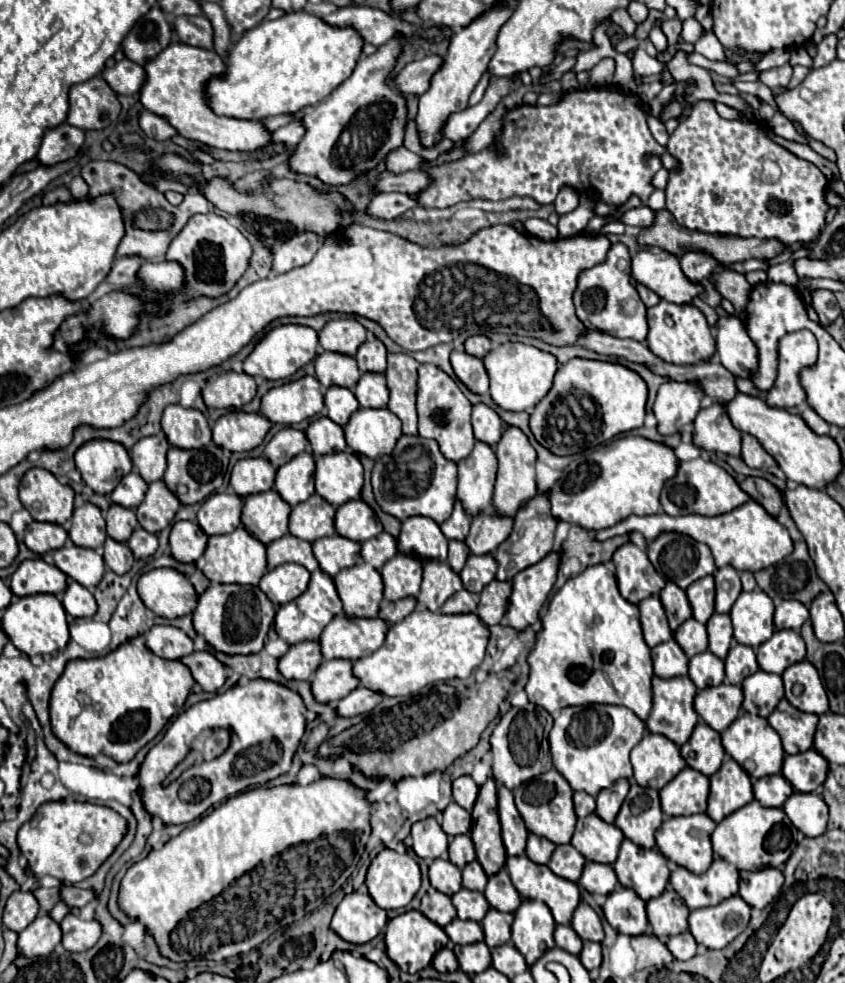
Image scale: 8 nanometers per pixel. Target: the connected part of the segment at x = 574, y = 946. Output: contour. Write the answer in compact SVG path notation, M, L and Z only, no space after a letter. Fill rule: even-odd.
M557 926L555 928L555 944L563 950L567 950L569 954L579 954L583 948L581 938L577 936L577 932L571 926Z

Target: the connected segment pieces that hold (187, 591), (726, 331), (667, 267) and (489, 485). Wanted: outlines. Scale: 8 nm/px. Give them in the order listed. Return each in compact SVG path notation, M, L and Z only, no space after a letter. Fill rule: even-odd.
M175 568L145 572L137 582L137 592L151 612L169 620L191 614L197 606L193 584Z
M731 316L731 318L721 318L717 328L719 334L715 342L717 342L719 362L737 378L751 380L753 374L757 374L759 370L759 350L749 338L745 324L735 316Z
M661 248L639 252L633 258L631 278L675 304L689 304L693 298L705 294L701 282L685 276L679 258Z
M475 442L473 452L457 462L459 466L459 488L457 498L463 502L465 512L479 514L491 506L493 484L497 474L495 448L485 442Z

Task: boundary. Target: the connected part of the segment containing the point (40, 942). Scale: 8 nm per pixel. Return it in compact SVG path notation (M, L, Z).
M39 914L21 934L19 934L19 950L21 954L33 956L47 956L53 952L55 946L61 944L63 932L59 922L55 922L49 914Z

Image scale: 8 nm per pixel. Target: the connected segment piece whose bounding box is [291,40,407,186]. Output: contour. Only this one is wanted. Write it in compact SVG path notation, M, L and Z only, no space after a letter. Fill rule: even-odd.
M391 40L391 42L387 42L387 44L383 44L383 46L379 46L379 50L377 50L375 54L371 54L371 56L363 56L363 58L361 58L361 60L357 62L357 68L353 70L353 74L351 74L351 76L349 76L349 78L347 78L347 80L345 80L345 82L343 82L343 84L341 84L341 86L339 86L339 88L337 88L337 90L335 90L335 92L333 92L333 94L331 94L329 98L325 98L323 102L319 102L317 106L313 106L313 108L309 108L309 110L307 110L307 114L303 116L303 124L305 124L305 128L307 128L307 134L305 134L305 136L303 136L303 140L301 140L299 144L297 144L297 148L295 148L295 154L291 156L291 168L293 168L295 172L303 172L303 174L315 174L315 176L317 176L317 178L321 178L321 180L323 180L325 184L333 184L333 186L345 186L345 184L349 184L349 182L353 182L353 178L355 178L357 174L365 174L367 170L383 170L383 160L385 160L385 154L387 154L387 152L391 152L393 148L399 148L399 146L403 144L403 124L405 124L405 114L407 114L407 110L405 110L405 100L403 100L403 96L401 96L401 94L399 94L399 92L397 92L397 90L395 90L395 88L391 86L391 82L387 82L387 76L391 74L391 70L393 70L393 66L395 66L395 58L397 58L397 54L399 54L399 52L401 52L401 44L399 44L399 40ZM347 130L349 130L349 142L347 142L347 146L345 146L345 144L341 144L341 140L343 140L343 134L345 134Z

